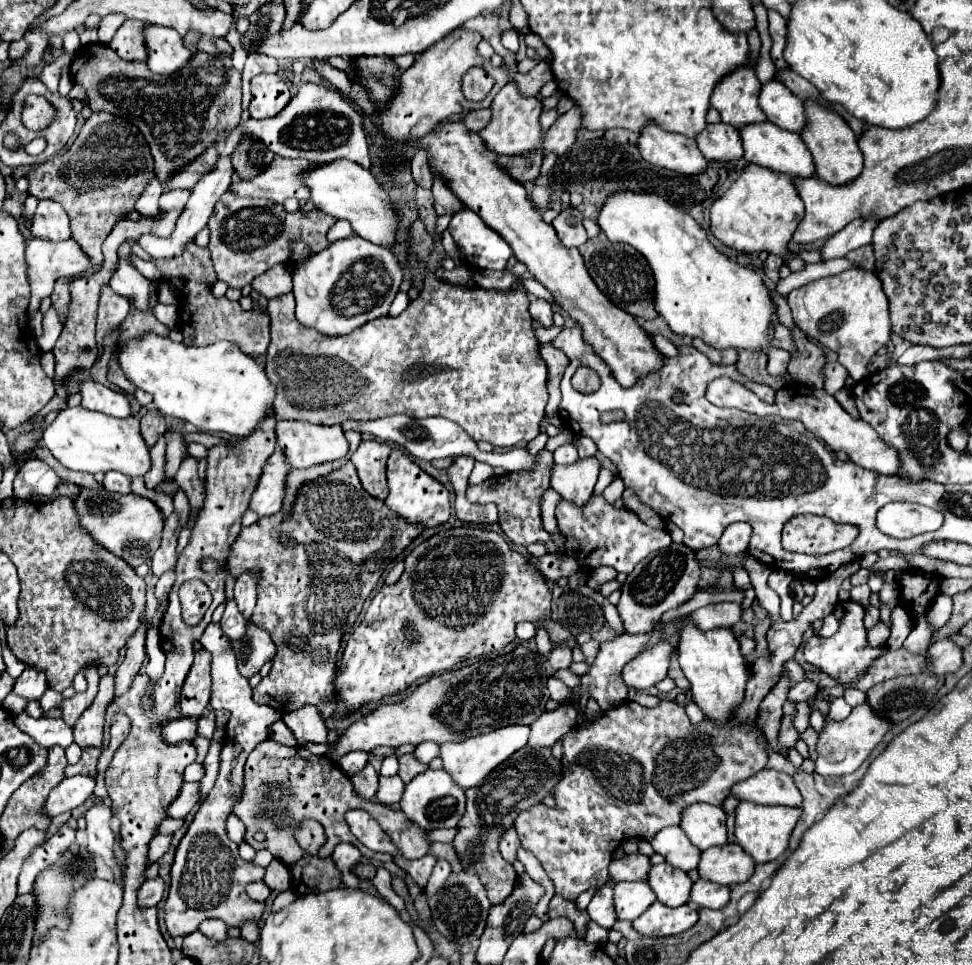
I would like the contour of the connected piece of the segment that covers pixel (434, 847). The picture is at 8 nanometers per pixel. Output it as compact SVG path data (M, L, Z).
M433 842L431 844L431 848L429 848L431 852L429 854L433 854L437 860L447 860L449 864L451 864L451 870L453 872L461 872L463 868L461 868L461 864L459 864L459 858L457 858L457 854L455 854L455 850L453 850L453 846L451 844L441 844L441 842Z

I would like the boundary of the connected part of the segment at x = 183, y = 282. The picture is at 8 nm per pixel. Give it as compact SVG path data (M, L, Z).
M193 242L187 246L187 250L179 258L171 260L155 260L163 278L177 288L183 308L179 308L181 318L181 332L183 342L189 346L209 346L223 338L245 338L245 352L249 356L261 356L265 354L269 346L269 316L261 310L245 312L241 310L239 302L231 302L227 298L213 298L211 286L215 284L217 276L211 264L211 256L207 248L199 248Z

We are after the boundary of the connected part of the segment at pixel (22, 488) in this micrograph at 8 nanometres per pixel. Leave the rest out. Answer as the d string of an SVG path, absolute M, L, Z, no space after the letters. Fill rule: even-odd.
M25 460L21 470L19 470L19 474L15 476L13 481L13 496L19 499L28 499L29 494L33 494L33 492L45 494L45 496L53 496L61 482L63 480L45 462L41 462L41 460Z

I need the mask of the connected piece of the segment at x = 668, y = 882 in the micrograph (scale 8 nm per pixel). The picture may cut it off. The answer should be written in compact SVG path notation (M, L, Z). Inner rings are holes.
M663 862L663 864L651 866L647 884L651 886L651 890L655 892L661 904L675 908L675 906L683 906L689 900L693 882L689 880L687 872Z

